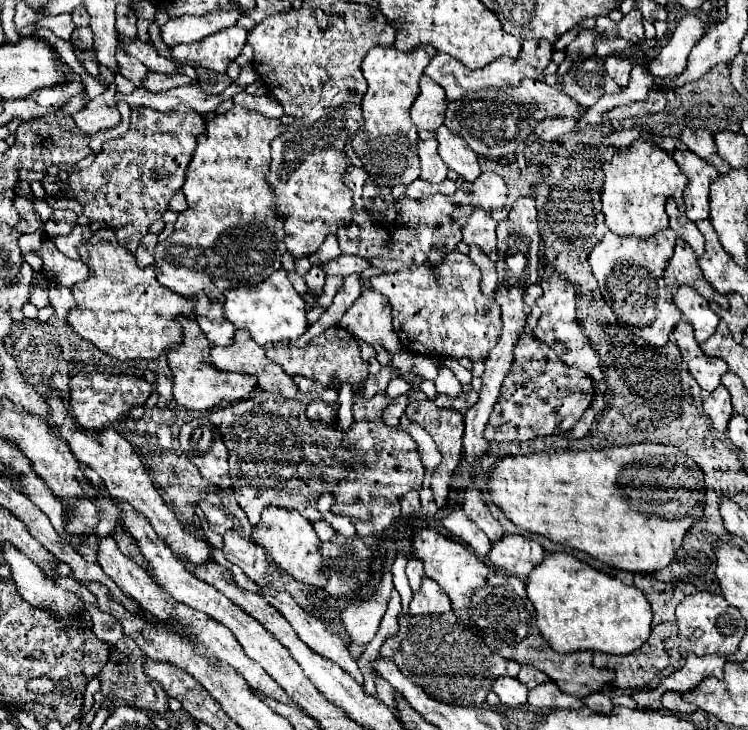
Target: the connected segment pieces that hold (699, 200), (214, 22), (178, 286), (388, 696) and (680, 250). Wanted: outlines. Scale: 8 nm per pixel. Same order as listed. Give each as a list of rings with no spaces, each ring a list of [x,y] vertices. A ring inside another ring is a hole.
[[[677,150],[673,158],[679,170],[689,178],[689,186],[685,188],[685,214],[691,222],[699,222],[709,218],[709,184],[719,176],[713,166],[705,160],[697,158],[693,152]]]
[[[219,10],[217,14],[205,14],[205,16],[181,16],[171,18],[167,24],[161,26],[161,38],[165,46],[173,48],[181,42],[191,44],[197,42],[209,34],[219,32],[221,28],[229,28],[237,24],[237,18],[241,16],[239,10]]]
[[[233,106],[229,112],[217,114],[211,122],[207,122],[207,132],[197,138],[197,150],[195,150],[195,156],[189,164],[187,180],[183,184],[183,194],[187,198],[187,210],[179,214],[179,220],[175,222],[175,232],[163,242],[163,246],[157,244],[157,248],[155,248],[155,266],[159,268],[157,278],[165,288],[169,288],[169,290],[173,290],[175,294],[181,294],[181,296],[195,296],[197,292],[205,292],[213,302],[221,302],[225,288],[241,288],[241,286],[257,284],[257,282],[269,278],[273,272],[277,272],[281,268],[281,256],[287,252],[285,242],[283,242],[285,234],[283,234],[281,218],[277,218],[277,210],[273,210],[273,192],[269,190],[269,184],[265,182],[265,170],[269,168],[269,162],[271,162],[271,140],[277,138],[279,134],[283,134],[283,132],[285,132],[285,124],[281,120],[267,118],[259,112],[245,110],[241,106]]]
[[[381,676],[375,678],[375,684],[377,684],[377,698],[379,698],[383,704],[387,704],[387,706],[395,706],[393,698],[395,698],[397,690],[393,690],[393,688],[389,686],[389,682],[385,682],[385,678],[381,678]]]
[[[677,240],[675,254],[665,268],[665,284],[677,284],[677,286],[691,286],[697,290],[707,302],[717,302],[721,308],[729,308],[727,298],[721,298],[721,294],[713,294],[709,290],[709,284],[705,278],[701,278],[701,268],[697,264],[697,254],[693,254],[691,246],[687,242]]]

